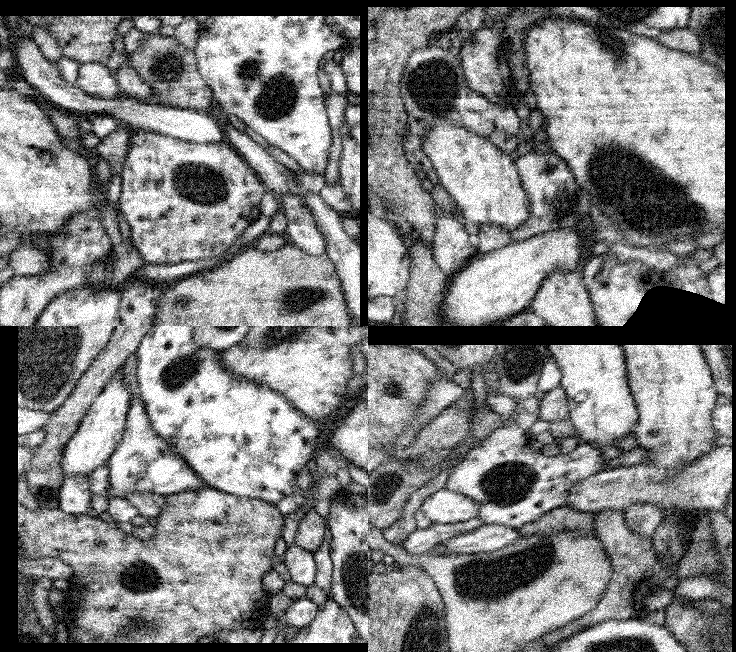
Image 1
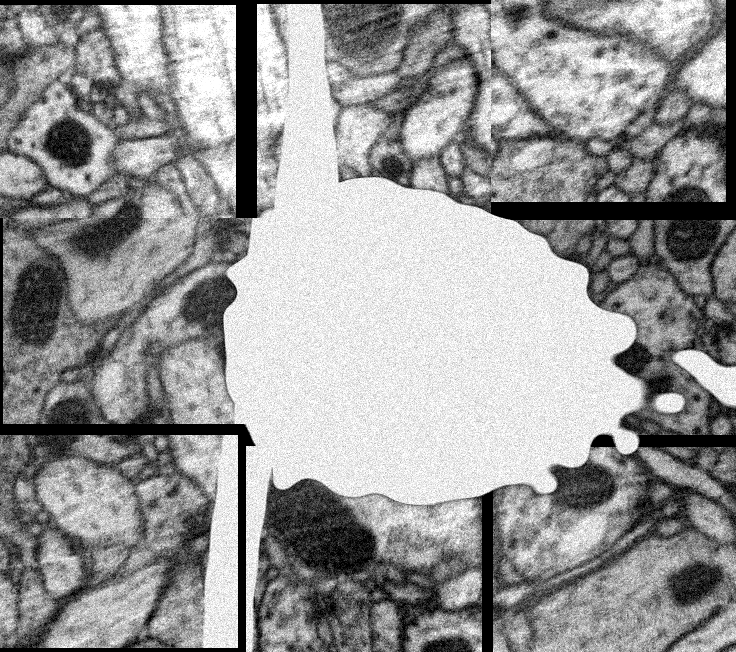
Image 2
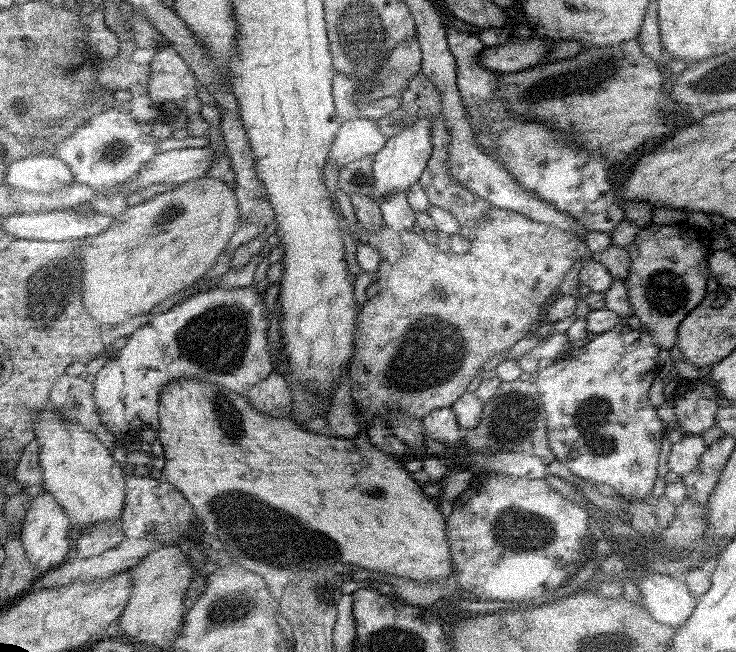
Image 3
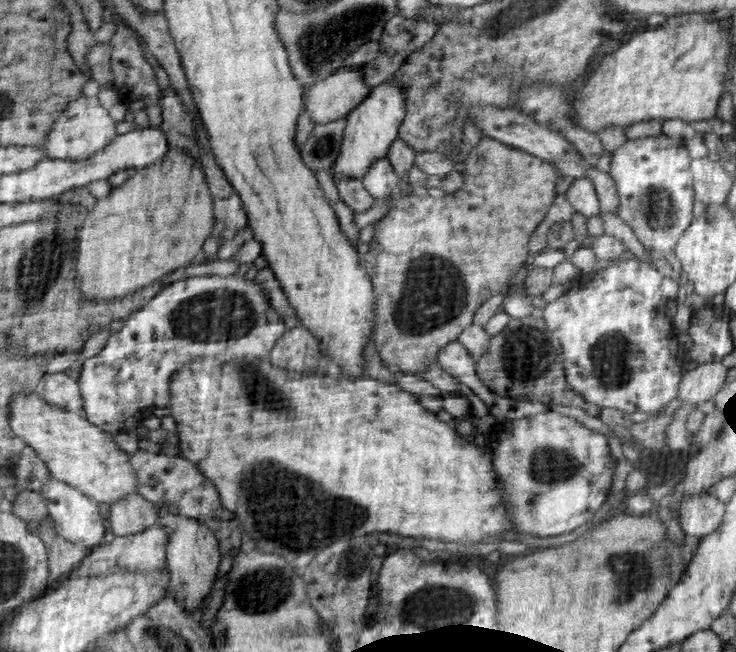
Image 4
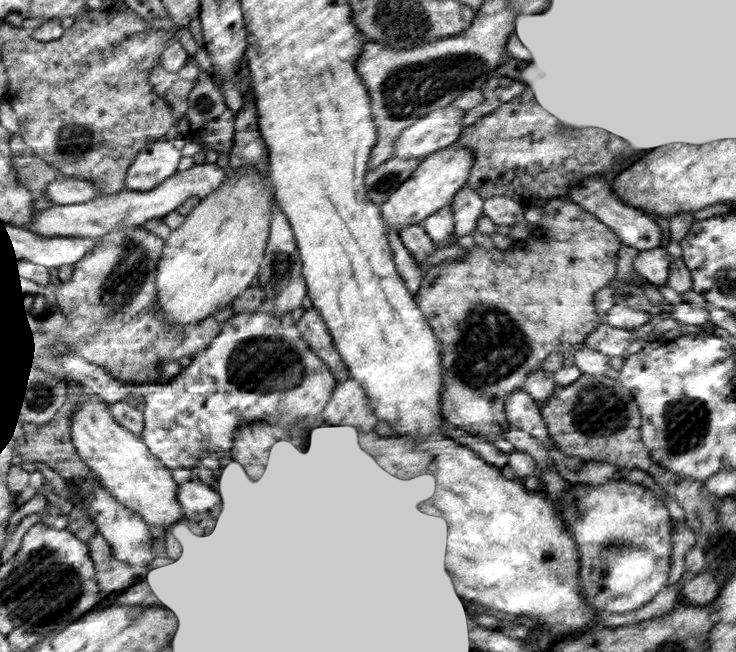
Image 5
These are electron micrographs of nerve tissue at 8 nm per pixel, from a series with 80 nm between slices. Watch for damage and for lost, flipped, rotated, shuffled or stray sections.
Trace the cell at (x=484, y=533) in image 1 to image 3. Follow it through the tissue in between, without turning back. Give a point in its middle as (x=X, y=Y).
(x=51, y=226)

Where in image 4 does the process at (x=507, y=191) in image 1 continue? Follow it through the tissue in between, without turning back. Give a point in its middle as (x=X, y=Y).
(x=76, y=452)

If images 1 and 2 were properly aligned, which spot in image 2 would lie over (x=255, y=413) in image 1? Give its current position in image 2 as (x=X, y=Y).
(x=620, y=55)

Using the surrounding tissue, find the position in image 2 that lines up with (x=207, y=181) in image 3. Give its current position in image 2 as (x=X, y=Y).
(x=153, y=178)

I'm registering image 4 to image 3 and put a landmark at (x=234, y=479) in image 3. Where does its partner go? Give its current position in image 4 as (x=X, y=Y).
(x=258, y=443)

